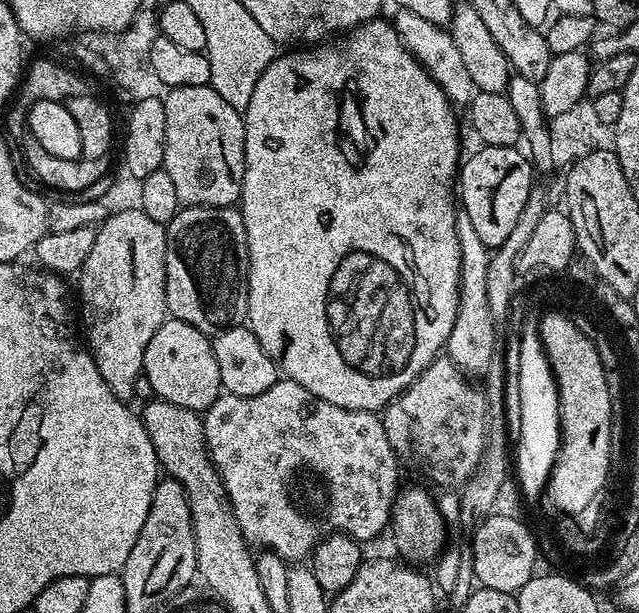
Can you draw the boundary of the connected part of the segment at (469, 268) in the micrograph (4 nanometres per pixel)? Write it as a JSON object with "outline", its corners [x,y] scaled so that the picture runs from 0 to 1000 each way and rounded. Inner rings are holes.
{"outline":[[[721,351],[714,362],[714,375],[720,380],[723,406],[723,494],[720,512],[714,517],[707,543],[698,563],[698,574],[712,587],[714,599],[728,608],[751,607],[770,587],[770,573],[776,568],[776,529],[762,491],[761,444],[767,419],[767,406],[757,400],[754,388],[742,375],[736,356]]]}

